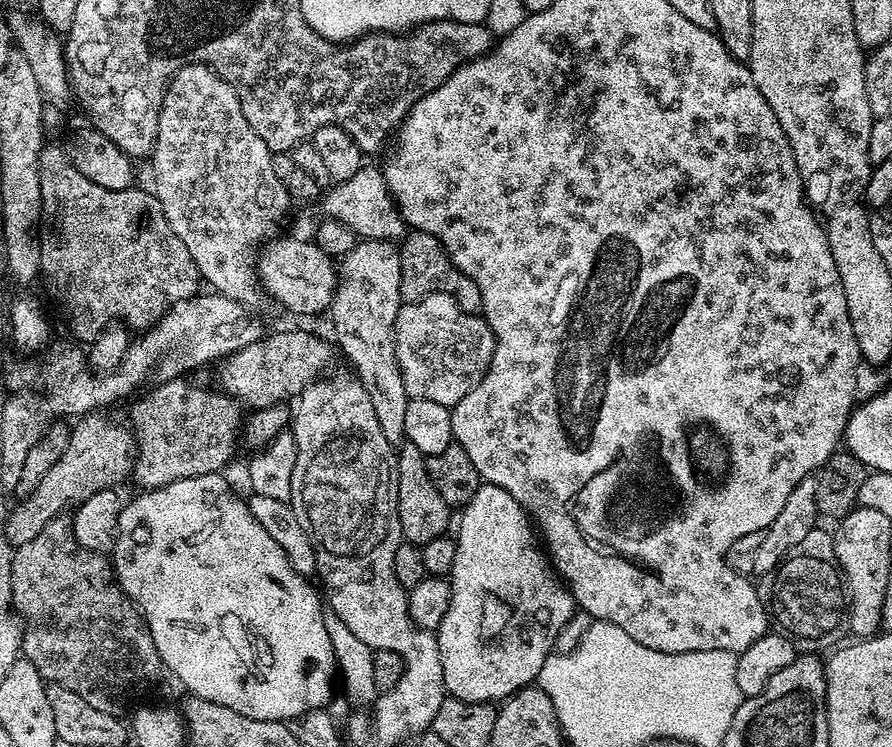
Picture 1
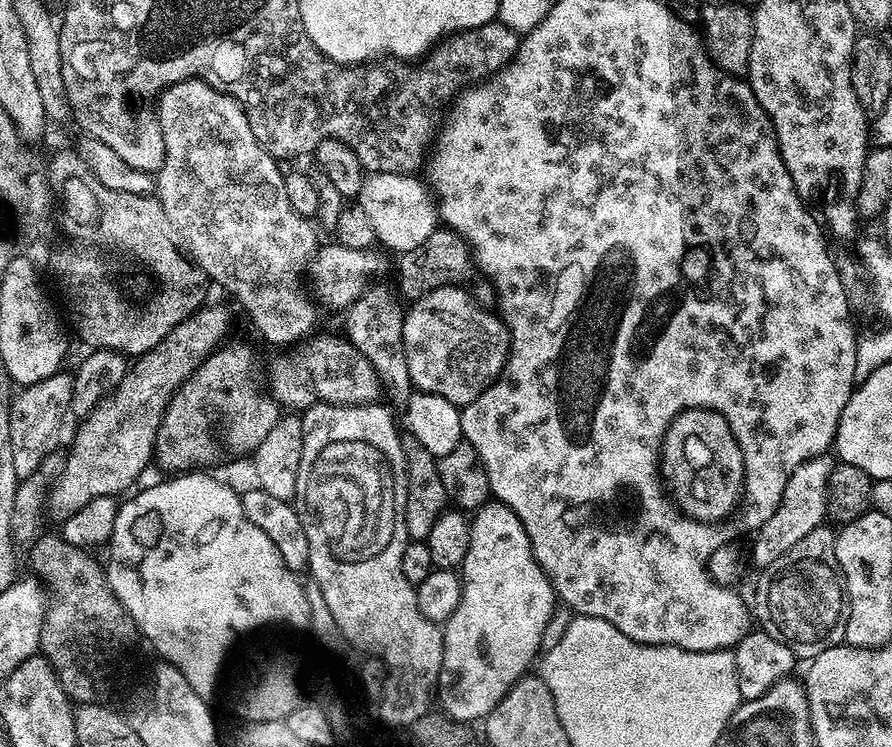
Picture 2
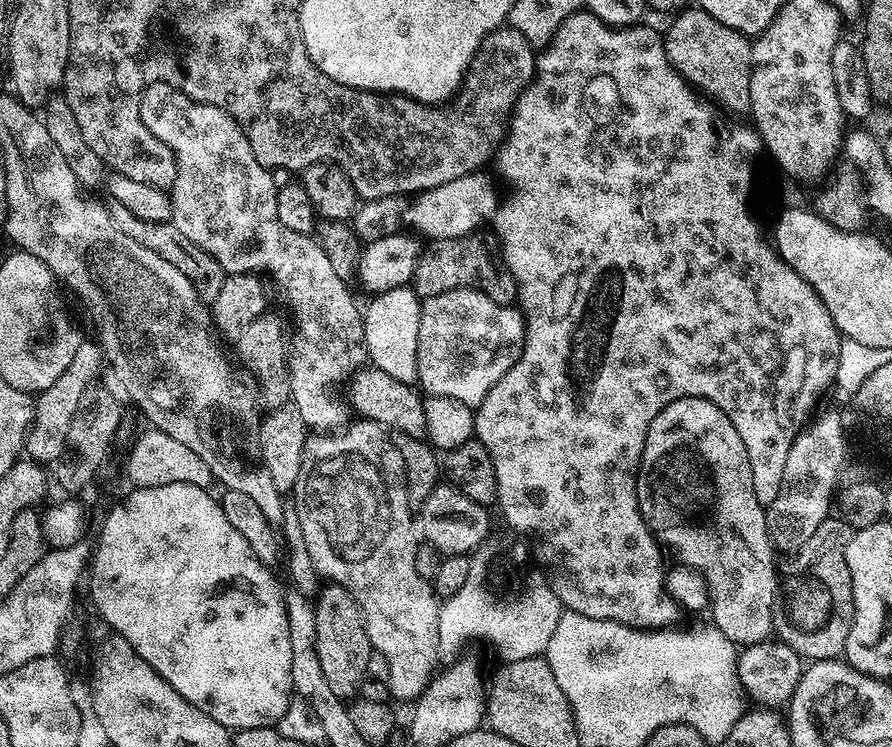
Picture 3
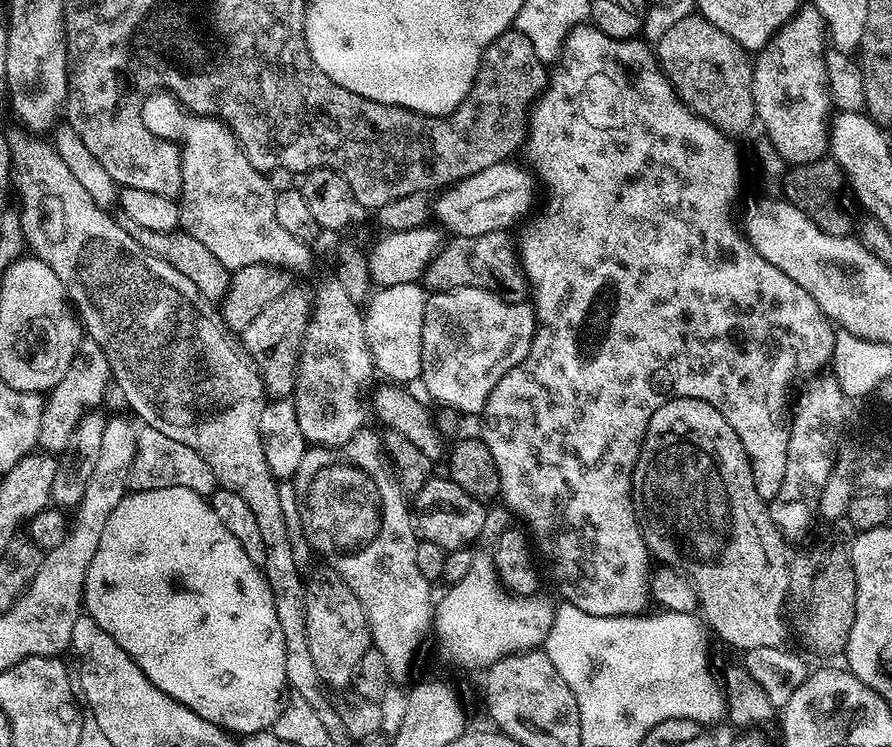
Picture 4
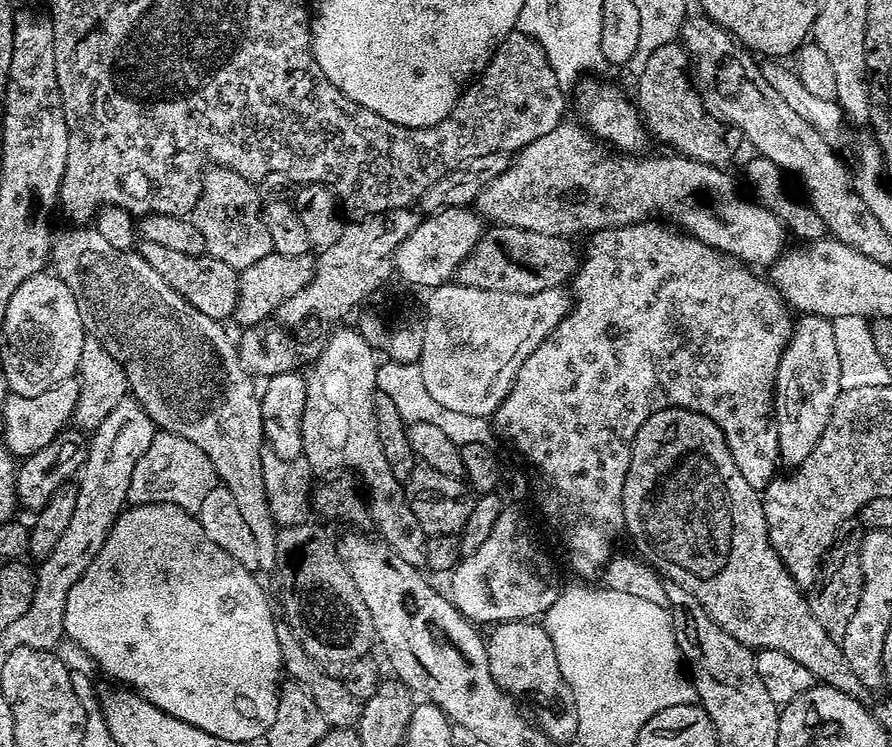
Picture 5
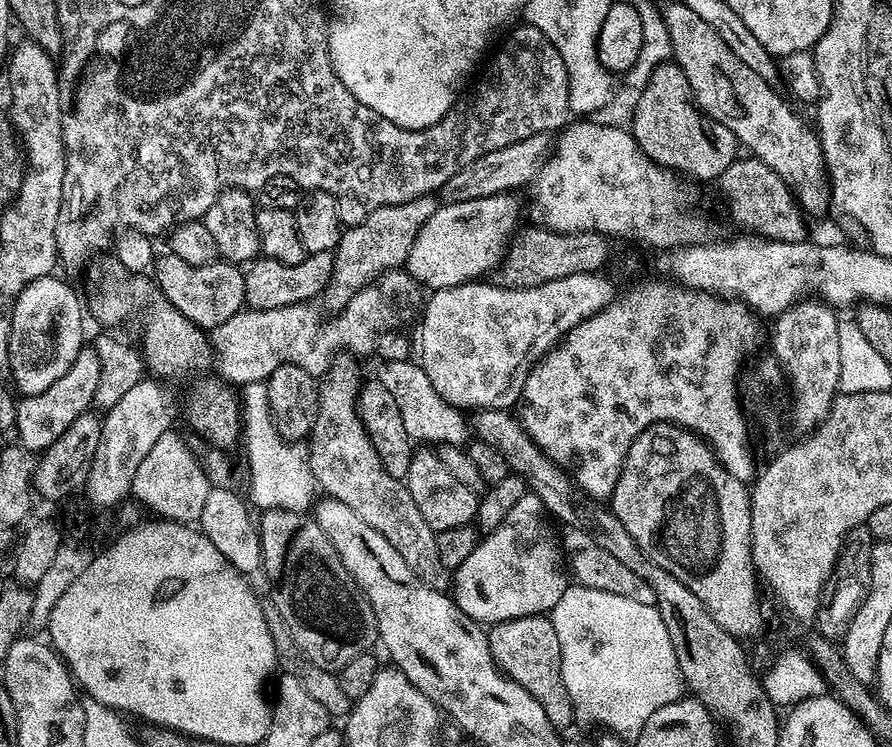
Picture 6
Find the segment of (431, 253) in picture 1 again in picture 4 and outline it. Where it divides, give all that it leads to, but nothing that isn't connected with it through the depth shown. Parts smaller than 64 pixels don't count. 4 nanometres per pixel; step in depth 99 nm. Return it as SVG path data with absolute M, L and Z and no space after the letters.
M507 231L478 234L477 236L452 236L444 249L437 251L424 271L422 284L429 293L449 292L459 288L477 288L493 292L511 304L525 303L530 285L518 255L518 244L508 237Z

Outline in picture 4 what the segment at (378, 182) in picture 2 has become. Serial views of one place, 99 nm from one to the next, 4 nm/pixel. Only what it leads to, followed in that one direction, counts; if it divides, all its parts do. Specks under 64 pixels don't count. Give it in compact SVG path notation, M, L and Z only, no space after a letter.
M516 162L486 166L486 170L478 170L478 174L453 183L451 187L440 194L443 194L440 198L437 197L434 204L435 219L440 219L449 228L449 233L452 236L477 236L478 234L490 234L511 229L510 226L515 220L522 219L531 210L532 180L534 184L534 176L531 171L523 172L518 165L512 163Z

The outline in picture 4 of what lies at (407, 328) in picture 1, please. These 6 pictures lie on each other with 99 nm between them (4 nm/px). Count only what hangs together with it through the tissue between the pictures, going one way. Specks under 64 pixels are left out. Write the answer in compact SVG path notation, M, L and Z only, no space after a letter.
M459 288L434 292L425 302L419 379L440 404L460 412L483 413L490 390L526 358L538 317L531 303L511 304L493 292Z

